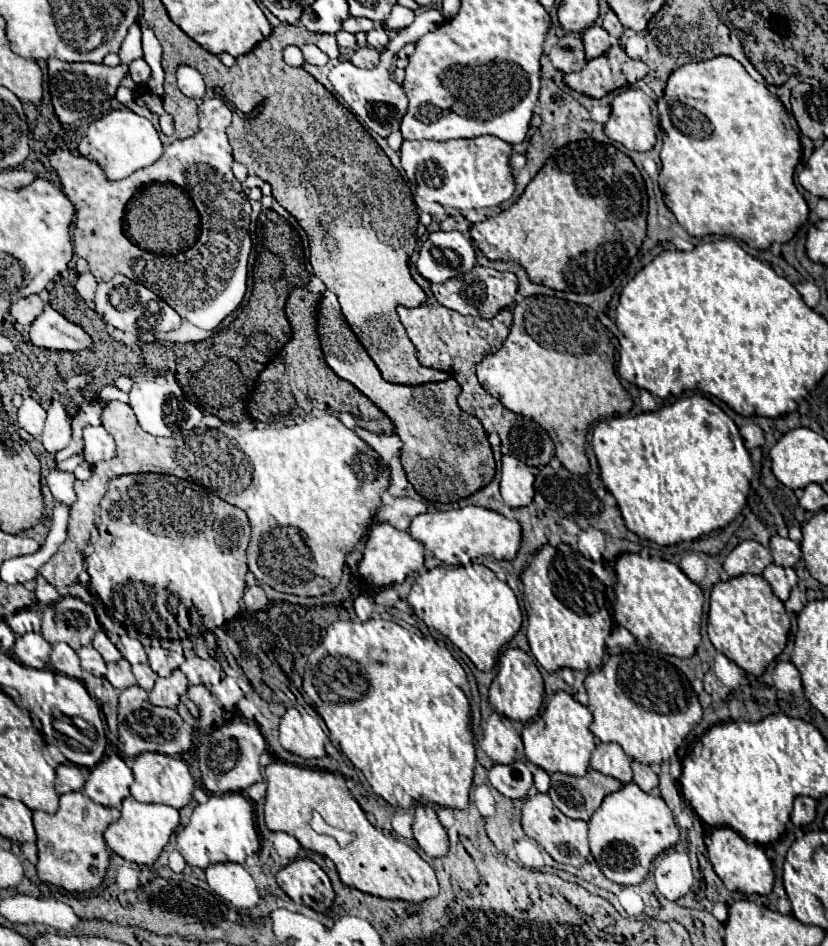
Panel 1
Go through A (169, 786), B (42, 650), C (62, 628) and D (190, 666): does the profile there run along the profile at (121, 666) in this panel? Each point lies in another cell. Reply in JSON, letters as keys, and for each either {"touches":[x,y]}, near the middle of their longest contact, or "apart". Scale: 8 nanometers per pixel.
{"A":"apart","B":"apart","C":"apart","D":"apart"}

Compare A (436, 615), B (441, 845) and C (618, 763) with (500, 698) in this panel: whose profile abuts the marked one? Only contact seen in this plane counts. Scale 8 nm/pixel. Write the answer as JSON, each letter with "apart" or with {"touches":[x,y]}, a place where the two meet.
{"A":{"touches":[498,658]},"B":"apart","C":"apart"}

